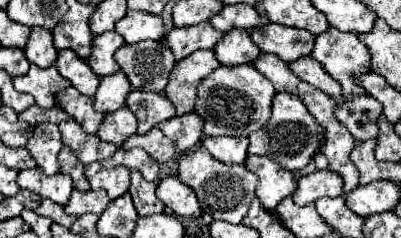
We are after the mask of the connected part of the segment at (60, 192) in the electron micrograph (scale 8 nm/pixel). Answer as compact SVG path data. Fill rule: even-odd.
M28 168L18 174L18 186L64 206L70 200L72 178L66 174L48 176L42 168Z

